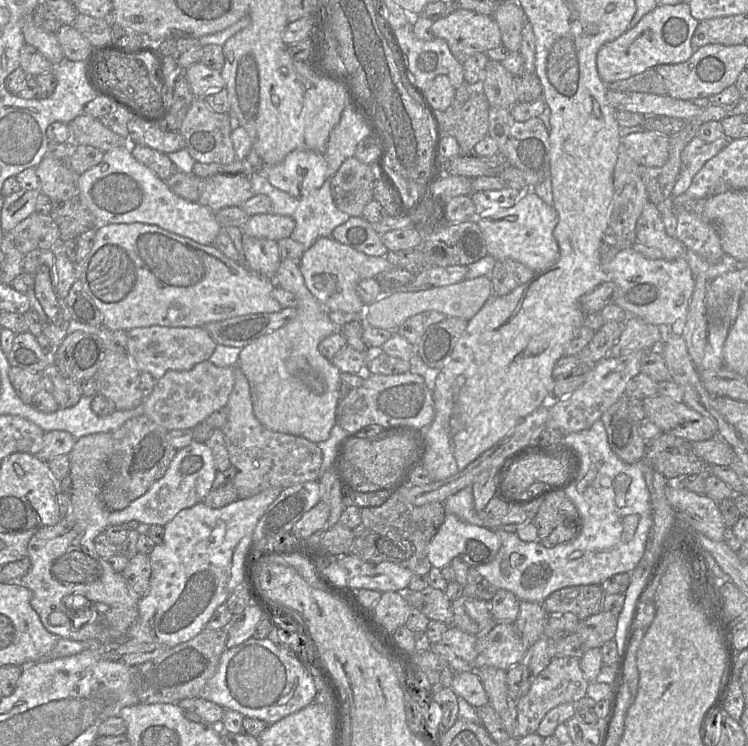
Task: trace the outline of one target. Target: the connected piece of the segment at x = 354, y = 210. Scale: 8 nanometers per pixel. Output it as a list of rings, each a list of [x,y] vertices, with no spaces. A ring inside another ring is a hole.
[[[355,156],[347,158],[330,178],[331,194],[337,208],[351,217],[361,216],[365,206],[374,199],[376,178],[373,165],[364,164]]]

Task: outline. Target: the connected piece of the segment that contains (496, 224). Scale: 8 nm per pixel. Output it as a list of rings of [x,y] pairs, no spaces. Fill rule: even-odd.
[[[536,193],[525,195],[510,208],[500,209],[492,215],[476,215],[473,220],[480,227],[488,254],[496,260],[517,260],[538,272],[555,264],[560,257],[554,237],[558,213],[554,206],[546,204]]]

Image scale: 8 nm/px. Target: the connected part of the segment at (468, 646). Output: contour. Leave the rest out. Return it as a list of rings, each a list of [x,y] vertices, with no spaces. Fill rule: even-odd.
[[[449,625],[441,639],[430,644],[430,650],[443,657],[454,673],[476,671],[477,635],[463,632],[454,625]]]

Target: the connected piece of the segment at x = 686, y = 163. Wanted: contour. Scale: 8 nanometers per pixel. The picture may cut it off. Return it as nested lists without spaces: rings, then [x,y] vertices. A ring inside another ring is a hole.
[[[695,136],[681,153],[680,172],[672,190],[672,197],[685,193],[704,164],[718,154],[728,142],[729,139],[725,137],[713,142],[705,142]]]

